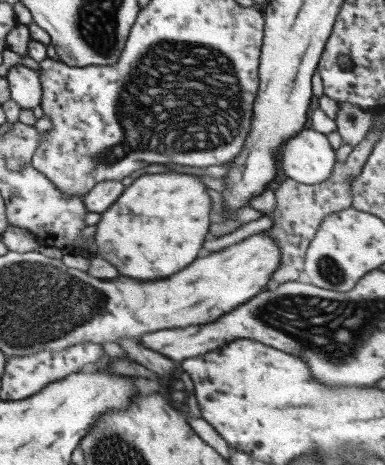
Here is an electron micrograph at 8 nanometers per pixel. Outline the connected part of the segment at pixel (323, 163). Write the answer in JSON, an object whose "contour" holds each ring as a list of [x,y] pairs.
{"contour":[[[303,129],[281,147],[279,163],[282,163],[281,171],[288,179],[315,185],[331,176],[336,160],[325,136]]]}

